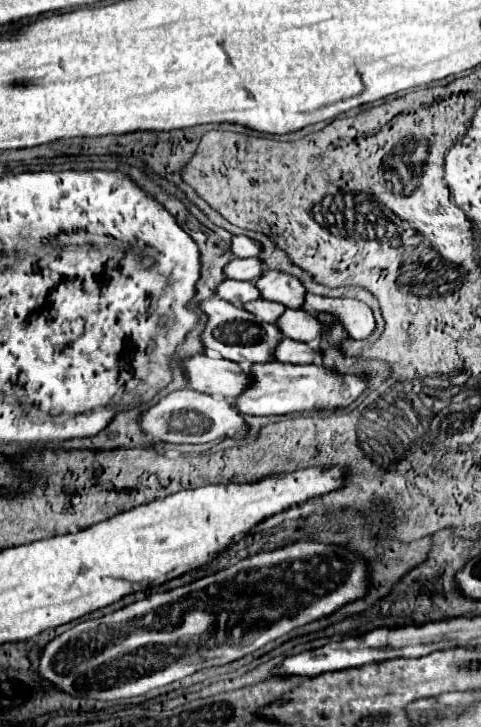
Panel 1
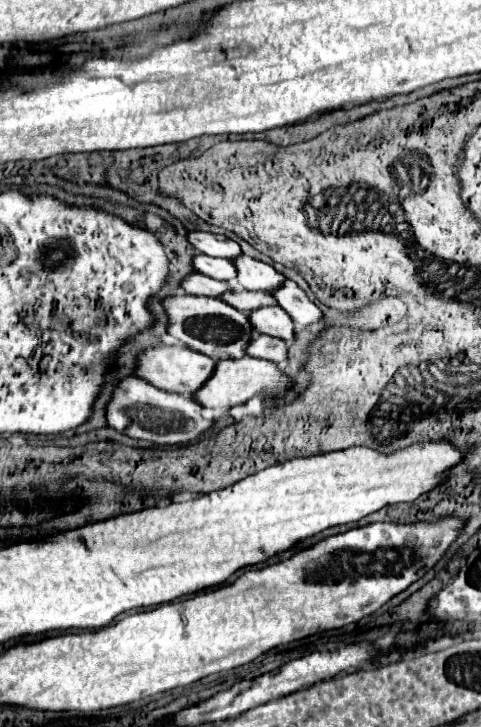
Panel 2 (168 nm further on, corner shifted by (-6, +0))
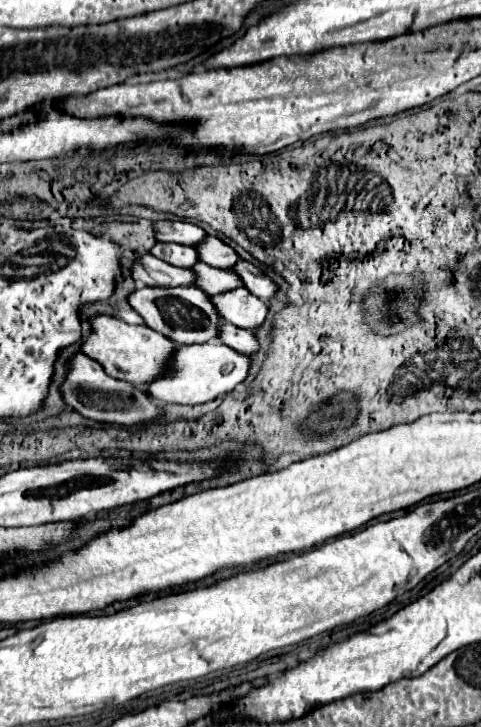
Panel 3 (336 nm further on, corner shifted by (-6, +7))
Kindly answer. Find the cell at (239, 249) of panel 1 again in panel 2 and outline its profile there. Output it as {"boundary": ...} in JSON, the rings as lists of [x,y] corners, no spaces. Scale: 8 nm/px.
{"boundary":[[[190,232],[190,242],[196,250],[208,256],[218,256],[218,258],[228,258],[228,260],[236,260],[236,256],[244,256],[240,244],[222,234]]]}

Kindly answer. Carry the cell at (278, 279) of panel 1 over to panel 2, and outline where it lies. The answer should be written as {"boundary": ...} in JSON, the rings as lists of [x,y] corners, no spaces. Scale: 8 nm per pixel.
{"boundary":[[[248,256],[236,258],[236,268],[240,270],[240,278],[236,278],[236,282],[246,290],[260,290],[266,294],[274,294],[286,282],[286,278],[280,272],[276,272],[274,266]]]}

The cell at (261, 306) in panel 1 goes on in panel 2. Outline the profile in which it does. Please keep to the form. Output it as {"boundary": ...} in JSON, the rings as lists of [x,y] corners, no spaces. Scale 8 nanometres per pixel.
{"boundary":[[[236,290],[232,296],[222,296],[224,302],[232,304],[234,308],[240,308],[240,312],[252,312],[252,310],[260,310],[266,306],[276,306],[276,298],[268,296],[264,292],[244,292],[244,290]]]}

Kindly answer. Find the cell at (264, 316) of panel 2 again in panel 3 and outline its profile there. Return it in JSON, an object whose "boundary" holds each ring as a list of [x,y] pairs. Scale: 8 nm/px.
{"boundary":[[[236,287],[224,293],[212,295],[210,301],[220,317],[224,317],[228,323],[240,329],[260,327],[268,313],[268,305],[262,303],[258,297],[254,297],[244,287]]]}

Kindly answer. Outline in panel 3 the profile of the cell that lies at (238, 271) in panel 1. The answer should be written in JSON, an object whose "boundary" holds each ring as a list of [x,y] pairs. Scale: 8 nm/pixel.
{"boundary":[[[156,243],[150,249],[150,255],[158,257],[160,261],[166,261],[174,267],[192,267],[198,257],[196,257],[196,249],[188,247],[188,245],[180,245],[180,243]]]}

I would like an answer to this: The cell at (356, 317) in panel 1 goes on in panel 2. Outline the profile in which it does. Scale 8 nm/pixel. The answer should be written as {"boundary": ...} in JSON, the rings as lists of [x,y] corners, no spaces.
{"boundary":[[[288,280],[288,284],[284,288],[280,288],[280,292],[276,292],[274,296],[278,298],[278,306],[284,308],[288,312],[288,316],[294,320],[294,324],[300,328],[306,328],[324,318],[322,310],[292,280]]]}

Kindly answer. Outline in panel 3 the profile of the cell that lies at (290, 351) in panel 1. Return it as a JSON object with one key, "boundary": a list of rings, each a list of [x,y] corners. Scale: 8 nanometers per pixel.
{"boundary":[[[228,321],[220,323],[218,327],[218,341],[228,345],[230,349],[242,353],[242,355],[250,355],[254,351],[258,351],[258,341],[254,337],[252,331],[244,331]]]}

